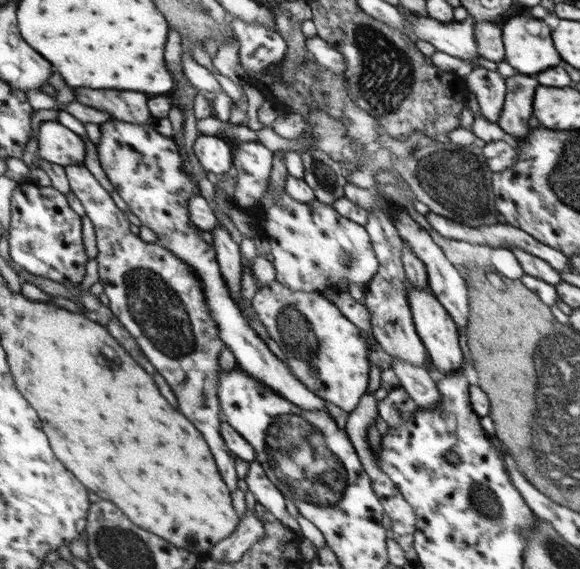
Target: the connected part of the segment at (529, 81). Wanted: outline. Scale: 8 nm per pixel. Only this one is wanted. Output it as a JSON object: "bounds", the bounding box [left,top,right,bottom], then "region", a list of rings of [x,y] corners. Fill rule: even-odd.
{"bounds":[498,74,539,147],"region":[[[515,74],[505,81],[506,95],[498,125],[504,133],[508,133],[516,147],[516,143],[530,135],[528,119],[533,115],[533,99],[539,83],[535,77],[523,74]]]}

